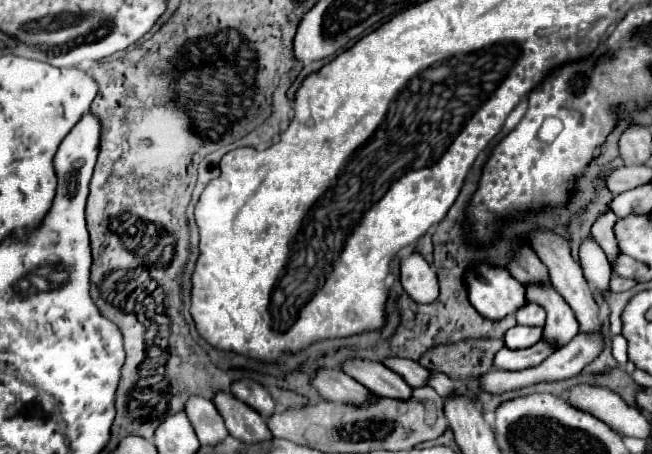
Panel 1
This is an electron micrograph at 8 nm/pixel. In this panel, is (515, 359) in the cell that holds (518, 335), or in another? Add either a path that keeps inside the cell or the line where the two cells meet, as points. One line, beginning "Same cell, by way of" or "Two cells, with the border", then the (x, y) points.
Two cells, with the border (505, 347), (511, 348), (511, 350), (530, 348), (531, 346), (533, 346), (533, 344), (536, 344), (537, 342), (539, 342), (539, 340), (543, 339)

